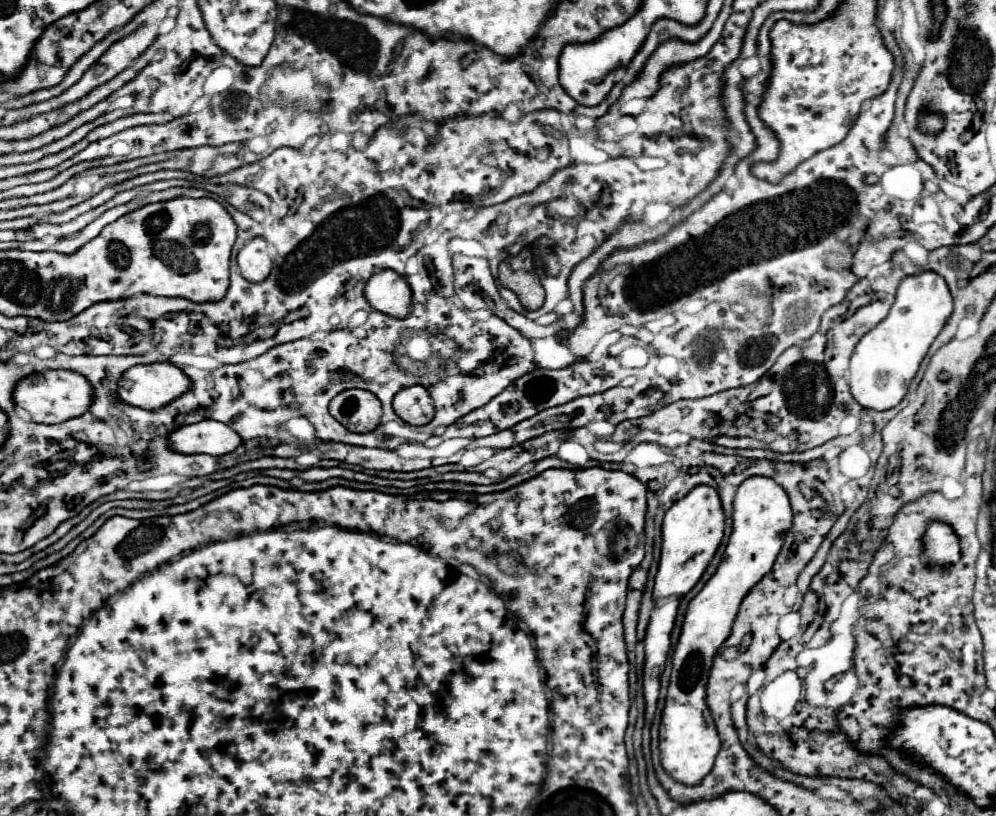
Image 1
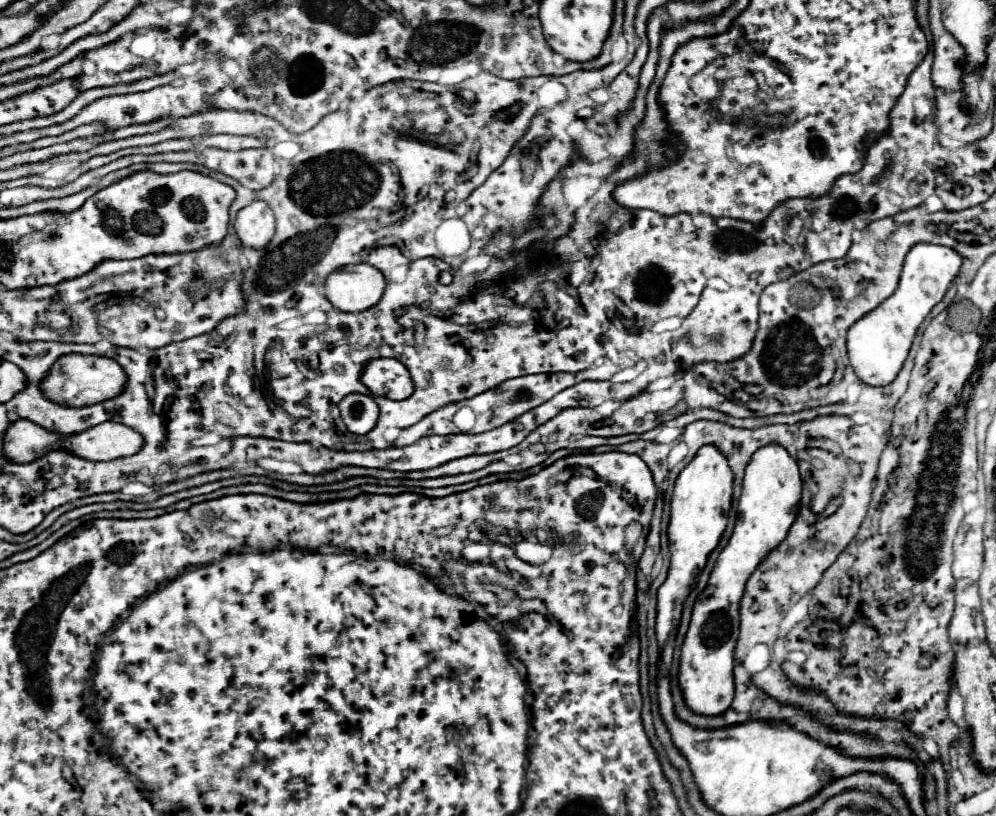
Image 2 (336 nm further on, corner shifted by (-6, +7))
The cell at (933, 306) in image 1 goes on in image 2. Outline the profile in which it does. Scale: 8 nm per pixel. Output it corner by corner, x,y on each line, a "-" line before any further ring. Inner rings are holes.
916,243
908,251
896,291
848,329
846,337
848,359
856,375
864,383
880,387
896,379
898,371
902,369
902,363
908,357
918,327
922,325
924,317
932,311
932,307
942,301
952,279
958,275
960,265
962,257
952,247
946,245

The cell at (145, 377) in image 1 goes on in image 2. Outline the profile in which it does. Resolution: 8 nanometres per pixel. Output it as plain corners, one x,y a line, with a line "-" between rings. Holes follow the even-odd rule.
70,353
56,359
56,363
46,373
44,381
40,381
40,391
44,393
44,397
48,397
58,405
86,407
86,405
94,405
104,399
116,397
124,389
124,385
126,385
126,373
114,359

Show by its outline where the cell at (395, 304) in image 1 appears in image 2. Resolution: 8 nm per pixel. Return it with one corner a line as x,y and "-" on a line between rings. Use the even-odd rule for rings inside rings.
366,263
336,269
324,281
324,295
334,309
358,313
376,305
384,293
384,275

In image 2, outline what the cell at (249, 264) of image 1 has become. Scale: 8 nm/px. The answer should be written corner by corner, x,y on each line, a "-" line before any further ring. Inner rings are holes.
252,201
244,209
238,211
234,221
236,233
246,247
262,249
274,237
274,213
266,201

